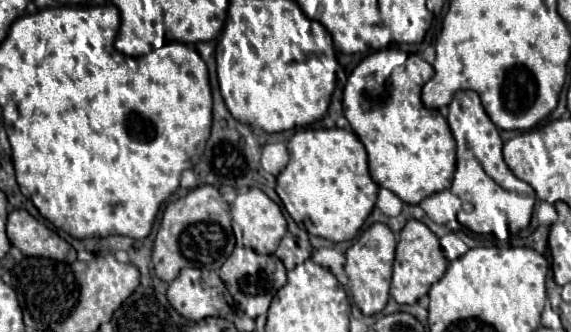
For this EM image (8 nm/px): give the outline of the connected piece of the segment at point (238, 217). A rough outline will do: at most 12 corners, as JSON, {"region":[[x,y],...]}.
{"region":[[258,187],[230,205],[236,246],[274,253],[282,209]]}

